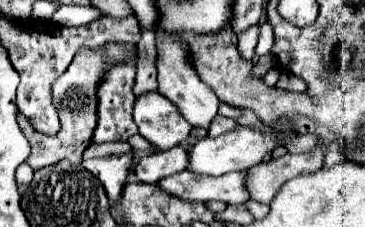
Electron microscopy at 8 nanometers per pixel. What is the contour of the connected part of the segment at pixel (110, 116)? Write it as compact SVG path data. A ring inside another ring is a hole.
M116 64L108 68L104 82L98 88L102 118L93 134L94 143L126 142L130 136L138 134L132 120L134 80L136 68L132 64Z

